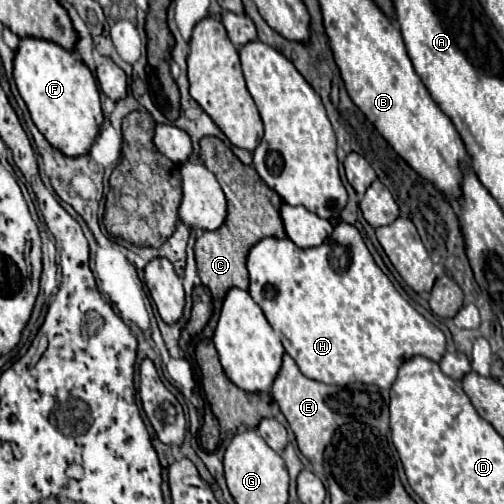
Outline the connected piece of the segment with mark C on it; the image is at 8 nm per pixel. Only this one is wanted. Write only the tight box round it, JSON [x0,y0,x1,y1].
[194,137,286,309]

